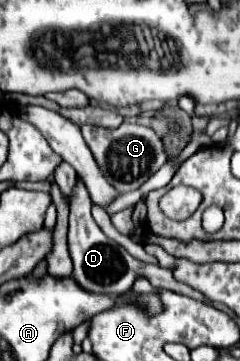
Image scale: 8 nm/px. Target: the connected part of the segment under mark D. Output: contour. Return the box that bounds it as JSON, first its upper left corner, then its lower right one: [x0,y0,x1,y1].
[67,181,205,301]

